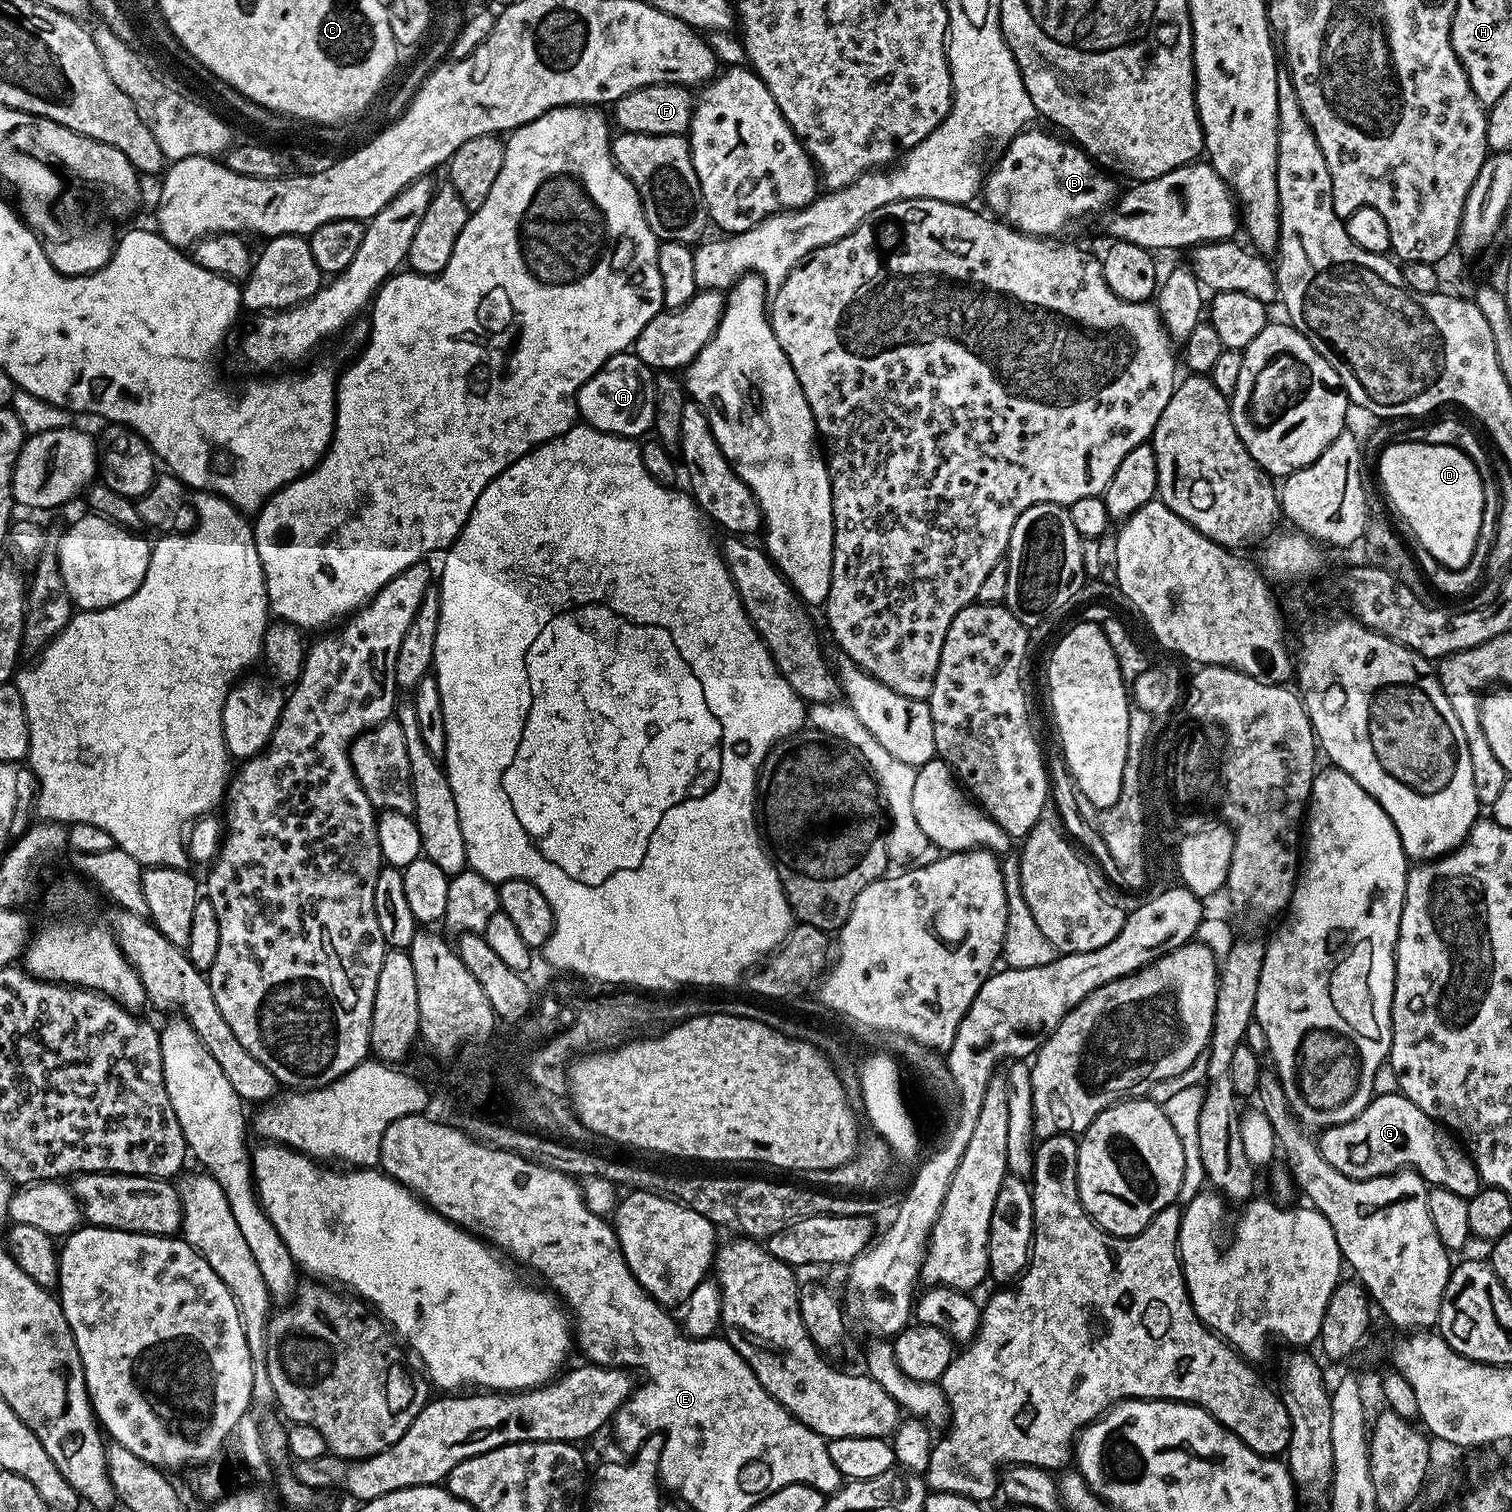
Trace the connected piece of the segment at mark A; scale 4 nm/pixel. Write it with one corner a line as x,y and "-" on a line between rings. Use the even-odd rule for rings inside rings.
625,350
611,356
576,391
576,410
579,419
592,428
609,432
612,436
643,437
643,432
653,427
655,418
650,369
631,351

